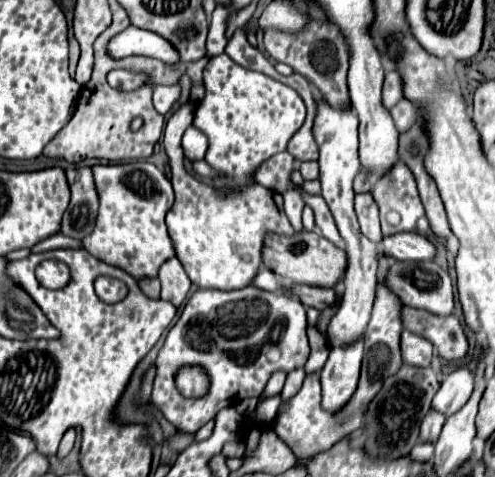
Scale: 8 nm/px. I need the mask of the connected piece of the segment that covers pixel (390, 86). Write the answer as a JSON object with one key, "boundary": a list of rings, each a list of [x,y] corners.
{"boundary":[[[395,69],[385,73],[385,83],[383,83],[383,107],[391,109],[399,99],[403,97],[401,93],[401,83],[399,83],[399,73]]]}

